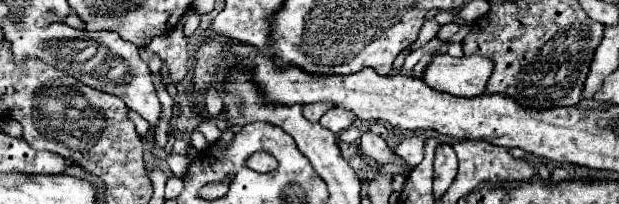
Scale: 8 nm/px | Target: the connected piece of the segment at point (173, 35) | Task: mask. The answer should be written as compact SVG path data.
M180 16L176 28L168 32L168 36L154 37L152 44L146 46L168 64L170 78L174 82L180 82L188 74L188 46L182 34L182 26L184 26L184 16Z

